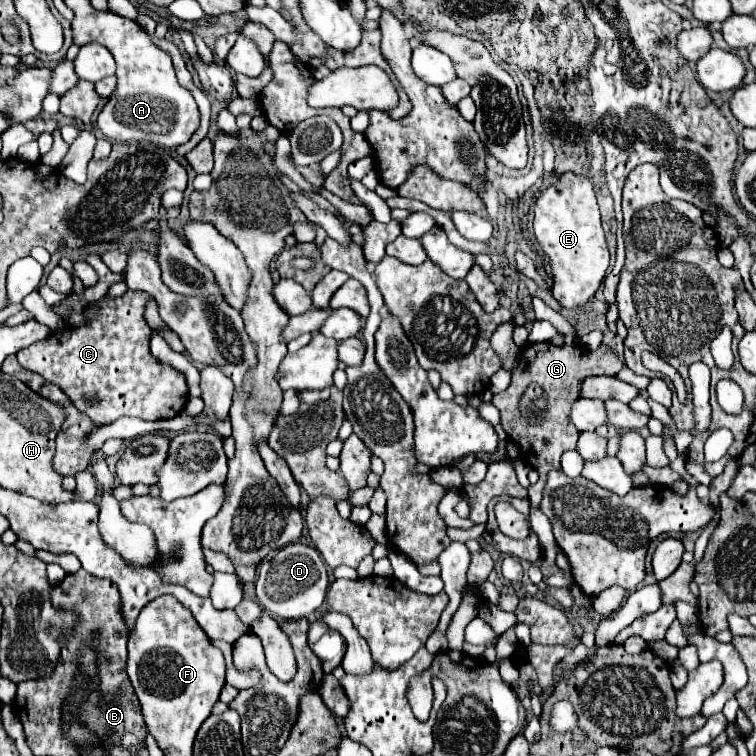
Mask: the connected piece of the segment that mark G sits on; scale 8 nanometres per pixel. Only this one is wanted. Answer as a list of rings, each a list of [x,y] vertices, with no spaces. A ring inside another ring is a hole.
[[[542,342],[542,344],[530,344],[528,348],[522,350],[520,360],[518,360],[518,372],[512,374],[512,382],[510,386],[496,394],[492,398],[492,404],[500,410],[502,416],[502,428],[506,430],[508,438],[512,438],[512,442],[518,442],[520,446],[520,458],[524,458],[526,464],[530,464],[532,468],[536,468],[540,472],[540,480],[538,484],[530,486],[530,502],[534,506],[540,504],[540,496],[546,484],[546,476],[552,468],[560,468],[560,456],[566,450],[576,450],[576,442],[580,432],[576,430],[576,426],[570,422],[570,408],[572,404],[580,398],[580,390],[582,390],[582,382],[588,376],[596,376],[596,374],[608,374],[614,376],[620,368],[624,366],[624,362],[620,362],[620,358],[614,354],[614,350],[606,344],[600,344],[596,350],[588,350],[582,344],[576,346],[554,346],[550,342]],[[530,384],[540,384],[546,390],[546,420],[540,426],[530,426],[518,410],[518,402],[520,394],[530,386]]]

